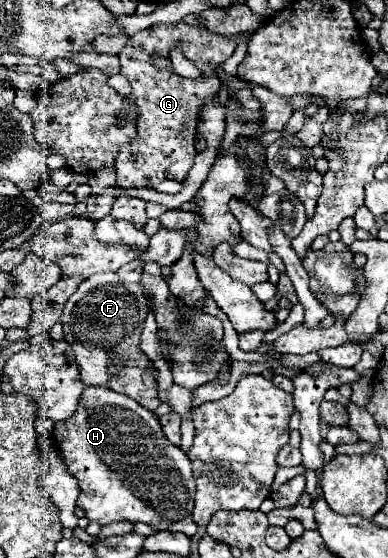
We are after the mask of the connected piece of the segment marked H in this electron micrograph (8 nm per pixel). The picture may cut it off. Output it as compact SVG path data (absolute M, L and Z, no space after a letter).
M86 387L76 413L62 423L54 423L54 437L60 453L64 455L68 471L78 481L78 507L86 511L86 517L90 521L96 521L100 525L116 521L142 521L154 525L158 531L180 531L188 537L196 533L198 527L192 521L192 497L196 483L188 455L164 437L160 423L152 411L144 409L124 395L112 393L112 389Z

